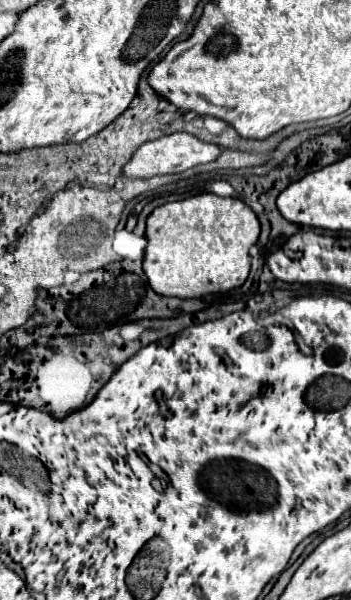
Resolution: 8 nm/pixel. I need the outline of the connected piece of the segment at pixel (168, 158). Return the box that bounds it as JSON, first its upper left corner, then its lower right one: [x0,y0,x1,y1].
[122,133,220,179]

